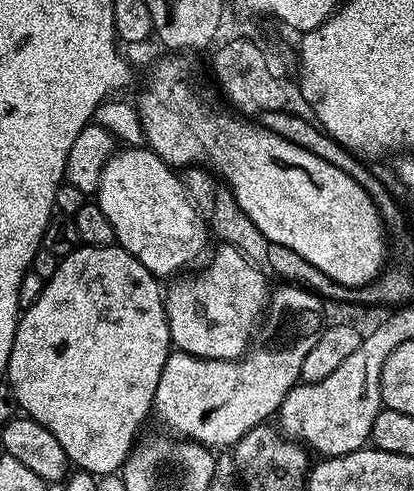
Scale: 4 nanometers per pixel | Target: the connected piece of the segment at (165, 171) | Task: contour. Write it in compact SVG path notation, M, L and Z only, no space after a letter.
M121 148L113 153L101 173L95 200L107 220L111 220L111 228L115 228L116 245L131 252L158 279L180 275L184 271L181 269L191 265L205 250L206 219L193 206L178 171L148 148Z

